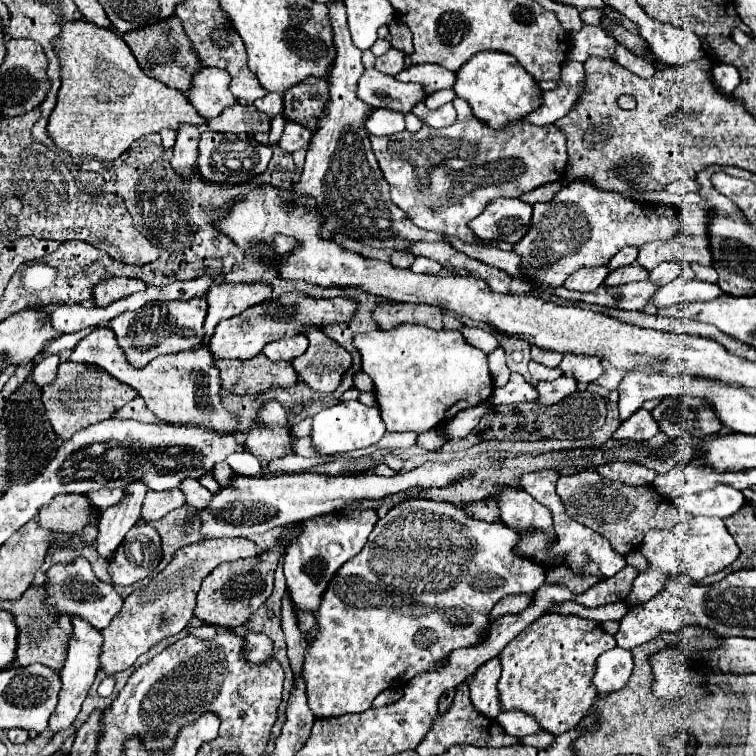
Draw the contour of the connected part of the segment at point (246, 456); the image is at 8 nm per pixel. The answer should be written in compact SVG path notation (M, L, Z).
M246 450L228 456L226 462L228 462L228 464L232 466L232 470L234 470L236 474L240 474L240 476L258 476L258 474L262 472L260 460L258 460L254 454L246 452Z

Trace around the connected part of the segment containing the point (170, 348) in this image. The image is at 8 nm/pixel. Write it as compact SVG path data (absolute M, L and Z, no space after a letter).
M204 298L188 300L188 302L164 302L164 304L146 304L136 312L124 312L110 320L110 328L114 330L126 358L134 366L146 366L150 360L162 354L194 350L200 348L204 338L204 318L208 312L208 304Z

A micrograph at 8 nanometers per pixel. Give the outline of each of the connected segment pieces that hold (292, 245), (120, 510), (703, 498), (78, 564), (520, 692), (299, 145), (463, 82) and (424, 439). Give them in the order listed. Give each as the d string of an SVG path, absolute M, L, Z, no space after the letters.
M282 234L274 236L274 252L278 256L286 256L286 254L290 254L294 250L296 250L296 240L292 240L290 236L282 236Z
M142 482L128 484L128 494L124 502L118 506L110 506L106 512L102 512L98 522L98 538L96 538L96 550L104 560L112 560L116 548L124 540L126 532L138 524L140 520L140 508L142 500L148 492L148 488Z
M716 486L700 494L690 494L690 498L676 498L674 504L692 516L728 518L746 504L746 498L740 490L730 486Z
M78 558L72 564L56 564L48 570L46 576L48 576L44 584L48 592L46 604L58 608L58 612L68 612L70 616L76 616L76 614L84 616L84 620L88 620L96 630L104 630L122 608L122 598L118 596L114 586L100 582L94 576L90 562L86 558Z
M540 616L498 654L502 662L502 676L498 682L500 710L530 714L542 730L554 736L571 730L586 716L598 696L592 684L596 658L614 646L614 636L604 632L598 622L580 616Z
M288 122L278 146L284 152L296 152L296 150L308 150L310 142L312 142L312 132L308 132L308 128L302 128L300 124Z
M480 52L480 56L474 56L456 76L456 94L472 106L472 112L480 122L494 130L506 128L512 122L520 122L542 106L542 90L538 82L532 80L532 76L528 76L520 64L516 64L514 56L500 52Z
M444 424L442 426L436 426L436 428L430 428L428 432L422 432L418 434L418 440L416 444L428 452L440 452L444 442L448 442L450 438L444 434Z

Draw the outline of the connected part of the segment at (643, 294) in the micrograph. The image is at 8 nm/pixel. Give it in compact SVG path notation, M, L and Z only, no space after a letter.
M650 280L644 282L630 282L624 286L600 286L592 294L580 294L580 292L568 292L566 288L548 288L550 294L556 294L566 300L582 300L590 306L600 306L600 308L616 308L616 310L644 310L652 296L656 294L658 286L652 284Z

